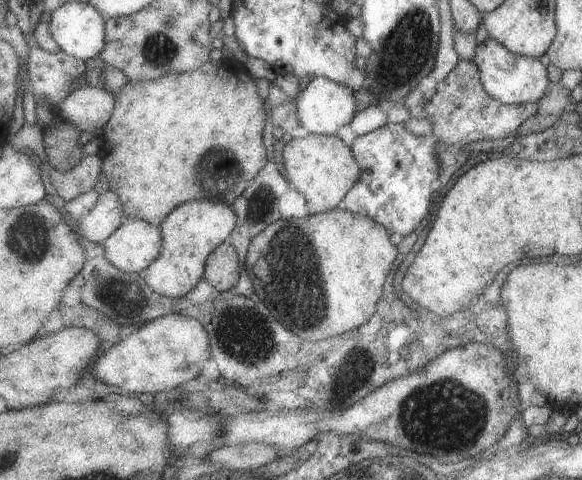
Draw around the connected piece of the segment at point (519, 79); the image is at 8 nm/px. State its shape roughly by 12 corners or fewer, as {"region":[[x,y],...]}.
{"region":[[490,37],[471,62],[503,104],[538,102],[550,84],[538,58]]}

